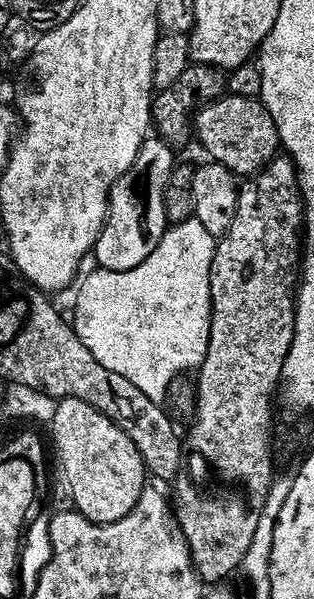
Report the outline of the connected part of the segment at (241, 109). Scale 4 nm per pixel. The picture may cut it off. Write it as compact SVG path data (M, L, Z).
M227 93L220 99L203 102L193 116L192 131L196 139L198 135L203 149L210 154L207 156L215 163L223 163L229 171L234 172L235 176L238 177L253 177L257 175L258 172L264 170L274 160L275 155L279 154L280 151L276 125L272 121L272 117L262 103L261 98L258 97L250 98Z

